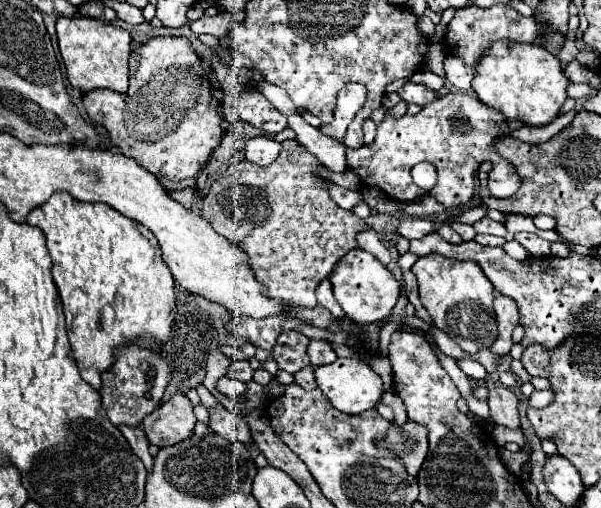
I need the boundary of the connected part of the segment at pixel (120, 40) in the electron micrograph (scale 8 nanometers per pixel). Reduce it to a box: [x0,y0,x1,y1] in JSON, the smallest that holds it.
[56,17,132,93]

